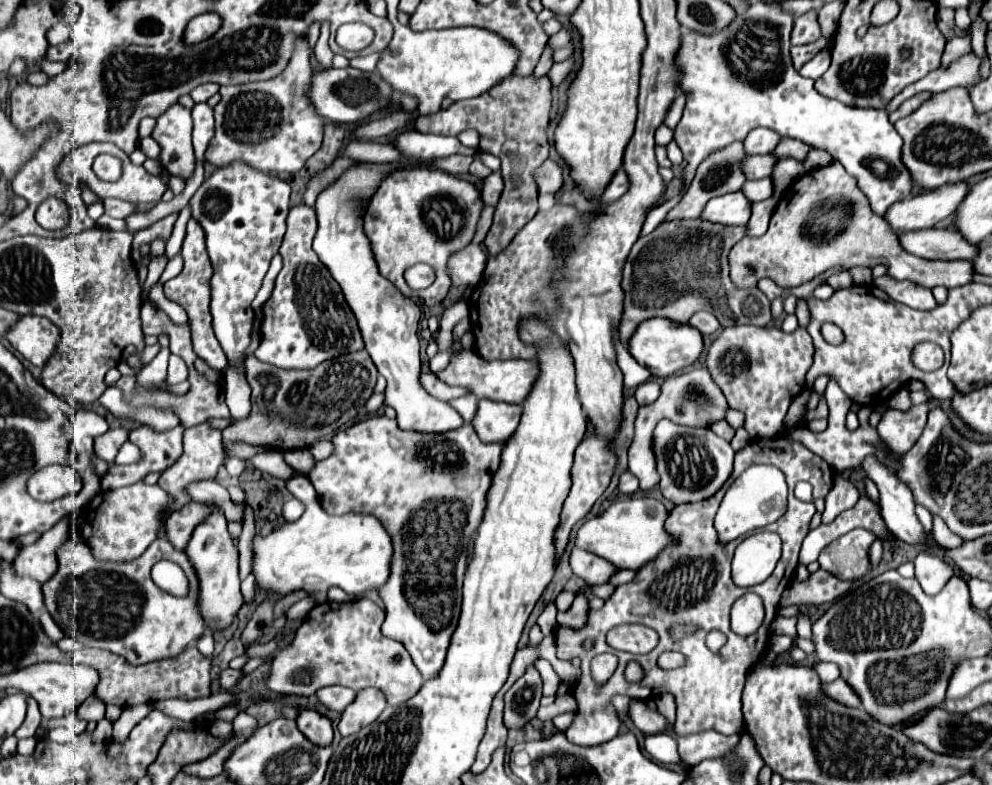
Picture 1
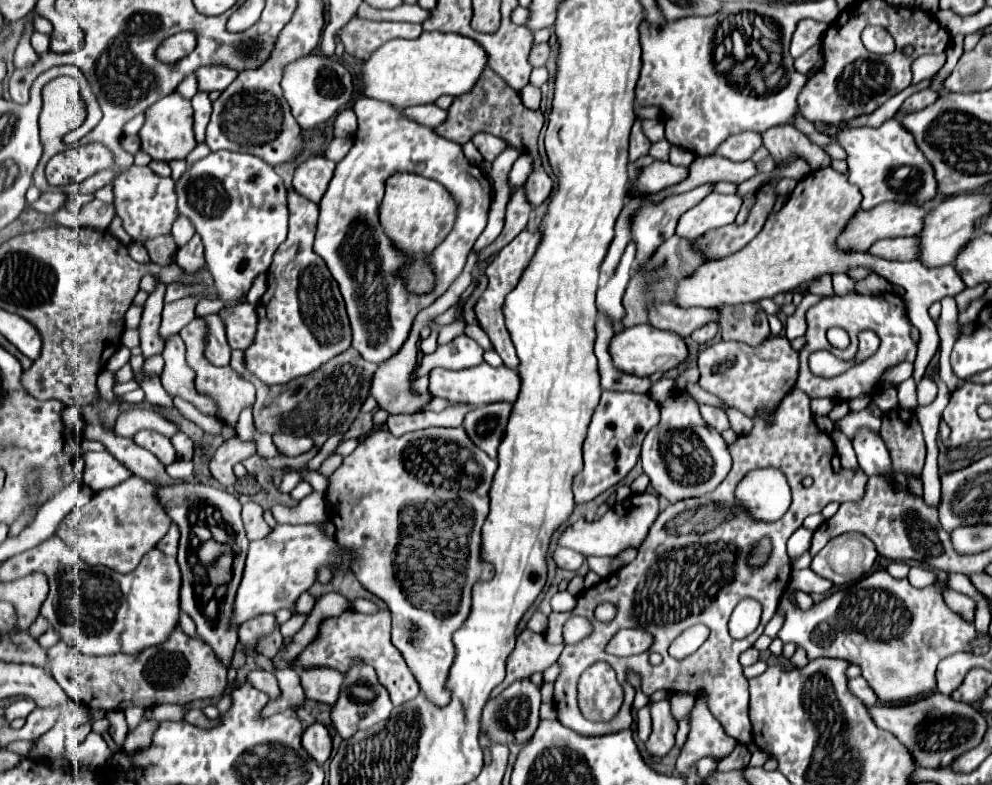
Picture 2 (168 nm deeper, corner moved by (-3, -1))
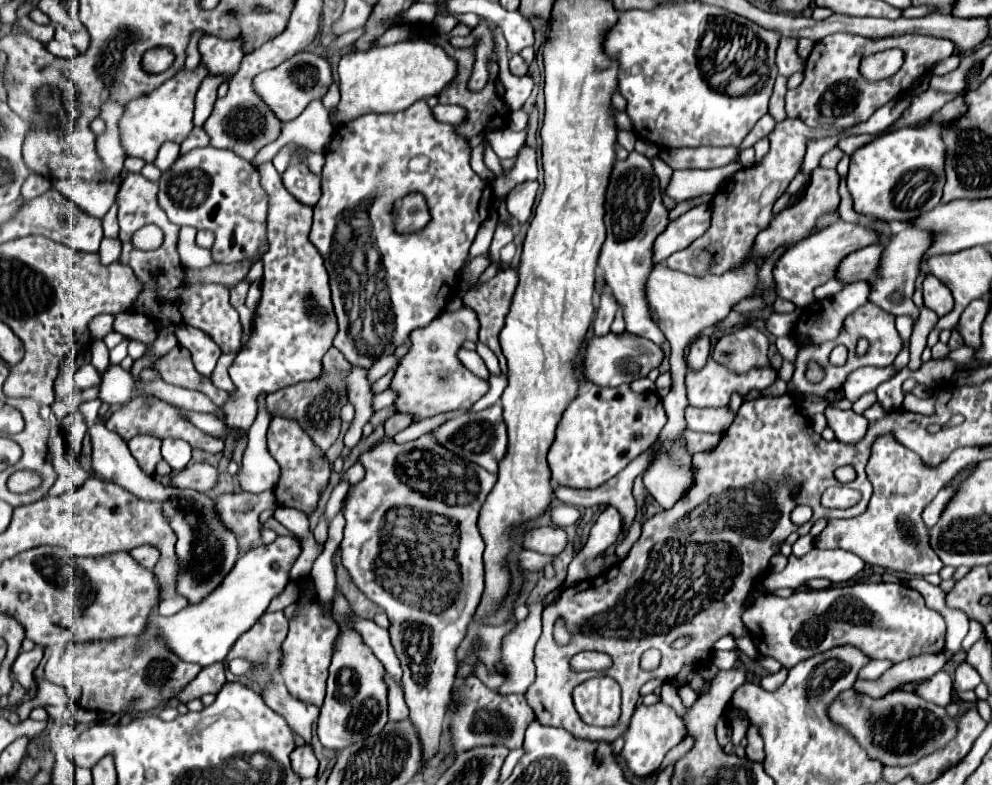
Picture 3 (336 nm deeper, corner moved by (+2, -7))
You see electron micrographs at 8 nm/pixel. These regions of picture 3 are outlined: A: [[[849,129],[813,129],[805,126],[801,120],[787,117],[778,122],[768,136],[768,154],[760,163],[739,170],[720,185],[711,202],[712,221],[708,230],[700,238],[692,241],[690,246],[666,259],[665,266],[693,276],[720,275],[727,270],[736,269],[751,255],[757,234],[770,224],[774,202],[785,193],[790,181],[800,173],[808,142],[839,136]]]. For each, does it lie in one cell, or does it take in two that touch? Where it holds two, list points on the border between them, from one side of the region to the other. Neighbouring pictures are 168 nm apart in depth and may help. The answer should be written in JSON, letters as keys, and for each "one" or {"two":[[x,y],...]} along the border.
{"A":"one"}

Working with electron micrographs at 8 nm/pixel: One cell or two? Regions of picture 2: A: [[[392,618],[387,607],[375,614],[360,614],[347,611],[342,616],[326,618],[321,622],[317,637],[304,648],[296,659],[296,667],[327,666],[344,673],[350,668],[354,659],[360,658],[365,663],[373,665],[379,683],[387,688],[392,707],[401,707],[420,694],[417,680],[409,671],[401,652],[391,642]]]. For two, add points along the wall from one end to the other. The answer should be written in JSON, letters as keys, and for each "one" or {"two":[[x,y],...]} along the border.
{"A":"one"}

